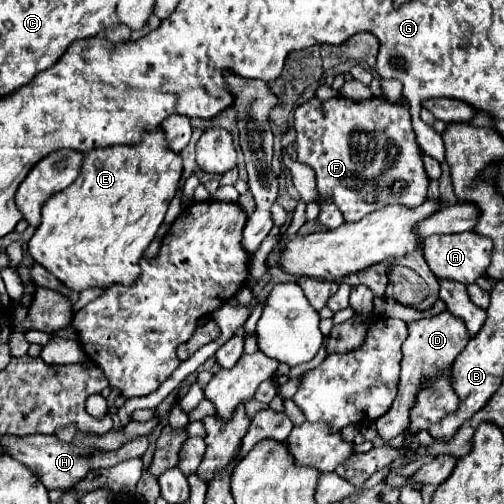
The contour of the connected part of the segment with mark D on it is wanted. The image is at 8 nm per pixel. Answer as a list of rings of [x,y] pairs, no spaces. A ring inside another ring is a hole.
[[[442,312],[434,318],[424,318],[418,322],[410,322],[408,324],[408,338],[402,346],[402,370],[400,370],[400,388],[398,388],[398,396],[392,404],[392,408],[378,418],[376,428],[378,428],[378,436],[382,440],[392,440],[398,434],[408,432],[410,428],[410,410],[416,404],[416,394],[424,388],[426,380],[434,378],[440,370],[446,370],[452,366],[454,358],[458,356],[458,352],[464,350],[464,346],[468,344],[468,334],[466,334],[466,326],[462,320],[454,318],[448,312]]]

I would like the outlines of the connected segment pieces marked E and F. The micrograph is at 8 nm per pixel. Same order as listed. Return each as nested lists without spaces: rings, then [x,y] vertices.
[[[162,130],[144,134],[138,146],[108,146],[90,150],[84,156],[82,174],[64,192],[54,194],[42,206],[42,224],[28,242],[28,252],[36,264],[44,266],[56,280],[74,292],[88,288],[110,288],[112,284],[130,286],[140,276],[138,260],[160,228],[168,204],[172,202],[182,176],[182,158],[166,150]]]
[[[342,96],[330,100],[312,98],[296,108],[293,127],[298,134],[296,136],[298,162],[310,166],[316,172],[318,192],[330,194],[334,198],[346,222],[358,222],[366,214],[380,210],[388,204],[416,208],[426,200],[430,180],[424,172],[422,152],[416,144],[410,120],[410,108],[406,104],[394,106],[382,98],[370,98],[364,102],[354,102]]]

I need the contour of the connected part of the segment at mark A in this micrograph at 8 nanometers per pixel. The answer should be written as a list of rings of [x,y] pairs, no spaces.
[[[460,232],[450,236],[430,236],[424,240],[424,258],[430,266],[430,270],[440,280],[456,280],[462,284],[474,284],[476,278],[486,274],[486,268],[490,264],[492,254],[492,242],[490,238],[482,238],[476,232]]]

